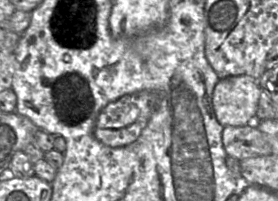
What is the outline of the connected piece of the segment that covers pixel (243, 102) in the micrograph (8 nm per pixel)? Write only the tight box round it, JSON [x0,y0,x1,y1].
[213,75,262,126]

